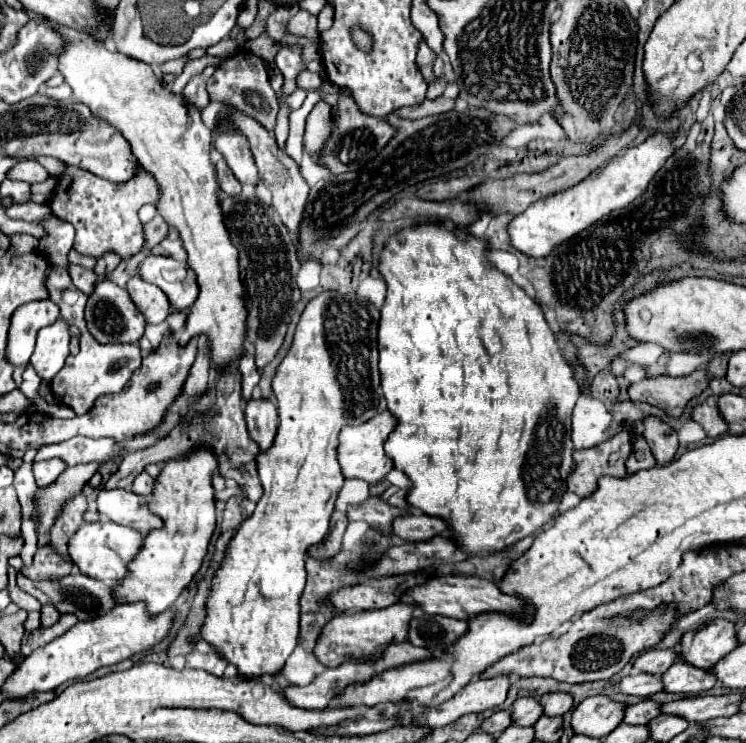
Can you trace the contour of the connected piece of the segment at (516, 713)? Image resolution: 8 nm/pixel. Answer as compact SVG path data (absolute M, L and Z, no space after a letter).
M520 697L512 703L512 723L518 727L532 727L542 715L542 705L534 697Z

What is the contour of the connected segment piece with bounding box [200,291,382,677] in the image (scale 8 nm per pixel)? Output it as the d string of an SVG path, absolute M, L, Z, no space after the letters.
M336 291L320 293L306 305L296 327L292 349L280 363L272 381L272 389L278 399L280 427L274 445L258 455L258 473L264 495L258 501L254 515L240 525L228 545L226 559L212 581L208 615L200 631L202 639L212 643L244 677L280 673L282 665L296 649L300 621L298 601L306 583L306 551L310 545L324 539L338 491L344 483L344 475L336 459L338 431L346 425L362 425L372 419L378 413L378 403L382 399L376 339L378 319L378 307L354 293L346 297Z

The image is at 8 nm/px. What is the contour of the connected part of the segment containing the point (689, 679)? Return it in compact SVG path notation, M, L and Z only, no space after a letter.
M676 661L662 673L662 683L666 693L682 693L682 695L700 695L714 687L714 677L704 669L690 667L688 663Z

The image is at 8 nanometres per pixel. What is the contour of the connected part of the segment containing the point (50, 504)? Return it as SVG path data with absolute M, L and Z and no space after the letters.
M94 461L94 463L84 463L84 465L76 465L76 467L66 467L66 471L62 471L64 475L58 477L54 483L50 483L50 487L38 489L38 547L42 547L42 543L48 543L48 533L50 527L54 525L54 519L58 517L58 513L62 511L62 505L80 495L84 485L90 481L90 477L104 467L108 461Z

